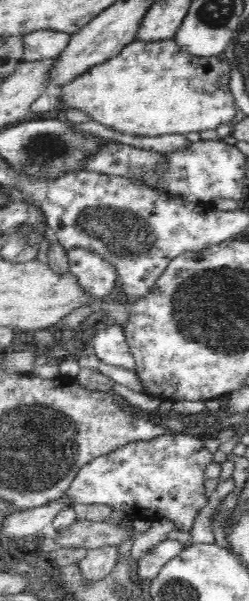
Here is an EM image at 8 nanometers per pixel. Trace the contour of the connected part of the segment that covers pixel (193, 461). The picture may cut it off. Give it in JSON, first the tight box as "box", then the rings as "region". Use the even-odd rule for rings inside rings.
{"box":[66,433,213,532],"region":[[[174,433],[150,441],[128,443],[84,465],[66,493],[72,504],[104,504],[114,510],[124,511],[131,522],[135,519],[166,517],[174,522],[176,529],[189,532],[198,511],[208,501],[204,494],[204,469],[208,463],[212,463],[213,454],[204,448],[202,440],[200,434]]]}

